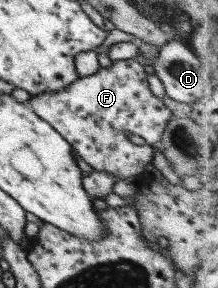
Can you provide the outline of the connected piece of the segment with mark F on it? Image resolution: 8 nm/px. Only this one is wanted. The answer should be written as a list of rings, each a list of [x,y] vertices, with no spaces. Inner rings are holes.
[[[134,58],[115,60],[107,68],[77,78],[75,82],[58,91],[45,91],[28,98],[30,110],[47,122],[69,147],[86,162],[93,171],[115,175],[119,181],[139,175],[152,161],[152,144],[161,139],[172,113],[147,88],[143,66]],[[127,134],[142,138],[145,145],[131,144]]]

